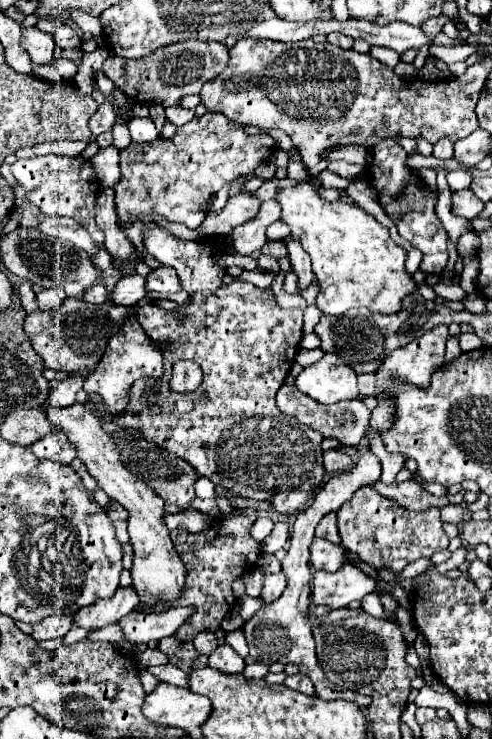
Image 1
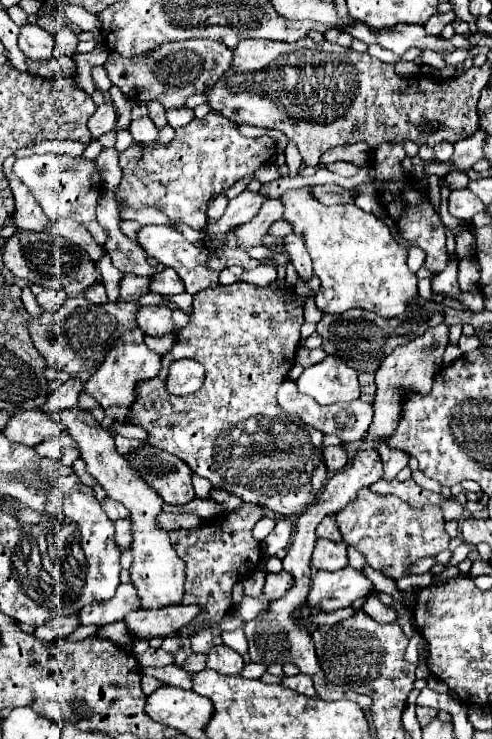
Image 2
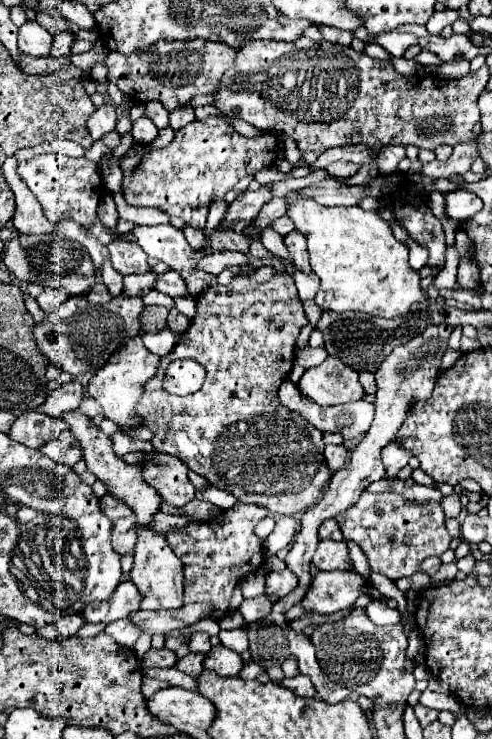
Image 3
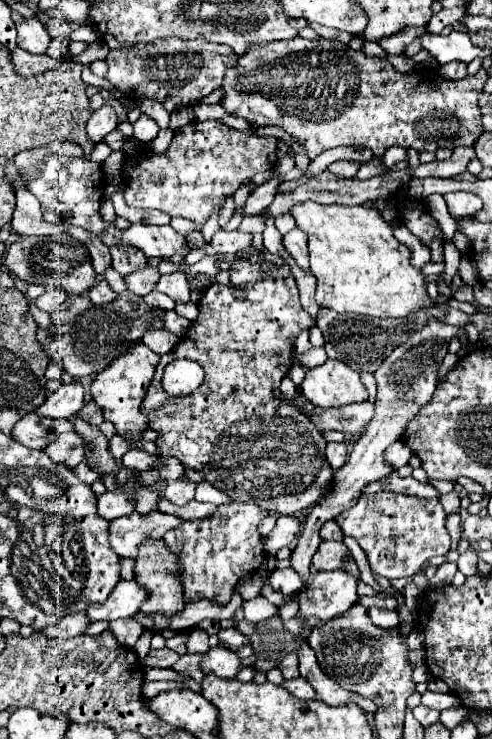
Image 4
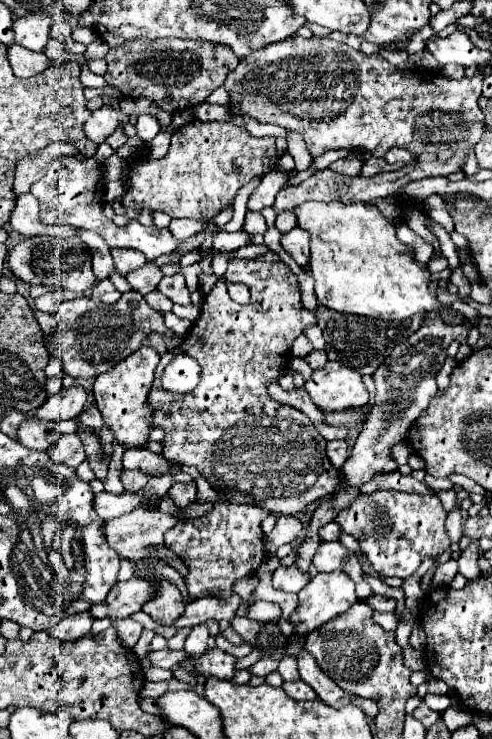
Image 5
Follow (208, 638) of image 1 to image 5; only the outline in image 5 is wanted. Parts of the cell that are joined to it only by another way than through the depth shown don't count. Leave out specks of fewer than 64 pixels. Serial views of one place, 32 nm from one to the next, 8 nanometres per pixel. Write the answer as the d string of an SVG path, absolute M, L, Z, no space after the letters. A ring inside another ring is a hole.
M206 626L192 628L190 636L186 638L186 654L204 654L208 650L208 630Z

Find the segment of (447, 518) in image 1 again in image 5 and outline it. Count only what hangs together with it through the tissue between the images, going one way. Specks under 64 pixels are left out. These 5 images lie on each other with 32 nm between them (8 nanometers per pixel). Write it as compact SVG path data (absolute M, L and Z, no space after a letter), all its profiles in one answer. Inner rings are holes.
M448 490L448 492L438 492L438 498L444 506L446 512L452 512L454 508L458 508L458 498L456 498L456 492L454 490Z

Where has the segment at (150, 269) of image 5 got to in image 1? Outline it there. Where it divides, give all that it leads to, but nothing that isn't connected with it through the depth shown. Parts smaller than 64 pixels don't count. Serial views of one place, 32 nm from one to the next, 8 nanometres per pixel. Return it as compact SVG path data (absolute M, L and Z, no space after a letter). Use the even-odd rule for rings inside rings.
M124 276L120 278L120 282L116 284L114 292L112 292L112 304L116 306L126 306L132 308L138 304L138 300L142 300L146 296L146 288L144 288L144 278L142 276Z

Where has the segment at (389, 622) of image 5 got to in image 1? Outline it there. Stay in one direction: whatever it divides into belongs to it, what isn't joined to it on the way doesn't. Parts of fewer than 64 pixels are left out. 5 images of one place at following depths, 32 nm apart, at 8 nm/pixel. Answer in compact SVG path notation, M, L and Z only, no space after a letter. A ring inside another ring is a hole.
M376 592L368 594L362 598L362 610L372 614L372 616L378 616L378 618L384 618L384 610L382 610L382 602L380 602L380 596Z

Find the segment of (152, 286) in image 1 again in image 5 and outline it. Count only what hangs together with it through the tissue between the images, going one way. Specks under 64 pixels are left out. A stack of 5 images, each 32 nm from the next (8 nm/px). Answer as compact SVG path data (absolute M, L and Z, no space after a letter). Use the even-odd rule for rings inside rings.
M178 272L174 276L164 276L158 284L158 290L164 296L168 296L174 304L184 304L184 306L190 304L190 290L186 288L182 272Z

